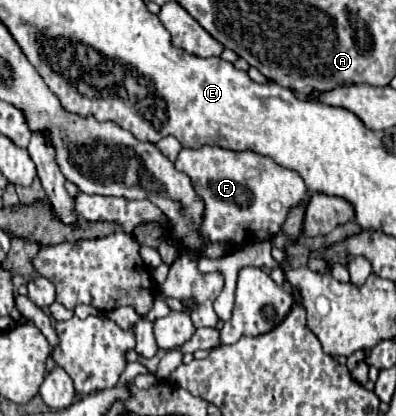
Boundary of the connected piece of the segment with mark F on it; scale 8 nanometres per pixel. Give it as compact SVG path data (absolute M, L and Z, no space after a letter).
M202 146L200 150L182 148L174 164L176 170L190 176L198 196L206 204L202 234L212 242L228 240L234 248L274 238L288 210L306 196L306 184L300 174L256 152L234 152L220 146Z

